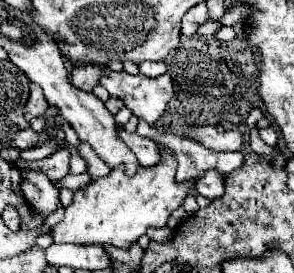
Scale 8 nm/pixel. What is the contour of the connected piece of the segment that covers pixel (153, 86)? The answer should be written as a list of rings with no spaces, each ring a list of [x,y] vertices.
[[[106,67],[100,85],[106,87],[110,95],[120,97],[138,119],[144,119],[150,125],[164,115],[166,105],[174,95],[168,73],[150,79],[144,75],[128,75],[124,71],[116,73]]]

